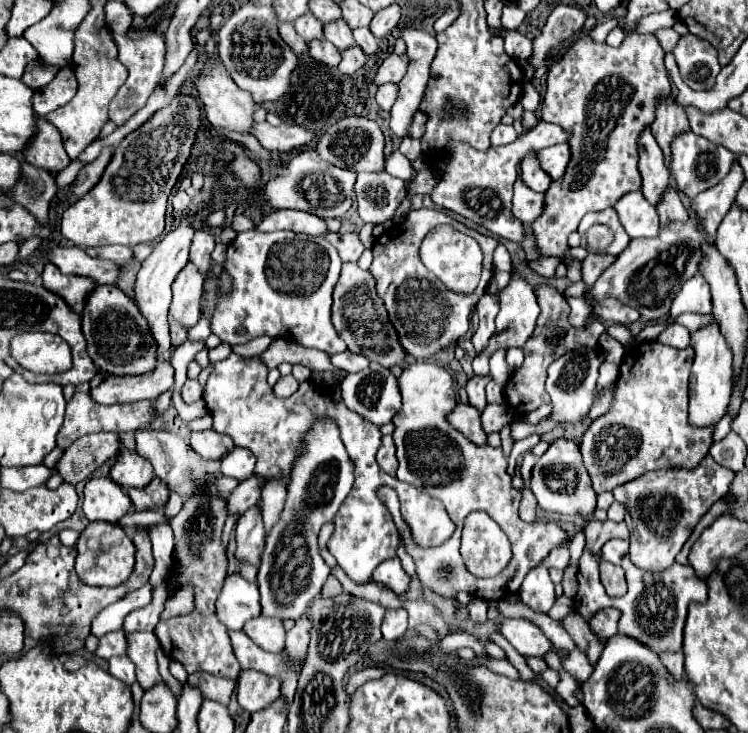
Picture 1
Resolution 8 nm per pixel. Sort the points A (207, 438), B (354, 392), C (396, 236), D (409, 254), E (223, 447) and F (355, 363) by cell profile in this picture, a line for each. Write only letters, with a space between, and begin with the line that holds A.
A E
B
C D
F

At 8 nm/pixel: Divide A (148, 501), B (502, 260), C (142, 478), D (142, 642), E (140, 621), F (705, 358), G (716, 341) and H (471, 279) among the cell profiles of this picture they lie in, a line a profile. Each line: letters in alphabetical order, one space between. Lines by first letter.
A
B
C
D
E
F G
H

